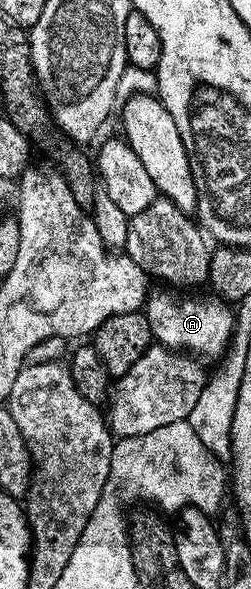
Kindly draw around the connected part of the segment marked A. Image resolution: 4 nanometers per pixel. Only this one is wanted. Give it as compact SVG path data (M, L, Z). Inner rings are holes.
M170 293L154 295L147 300L144 313L151 323L153 338L161 346L216 358L227 350L234 334L235 312L225 300L216 295L190 299L182 299Z

